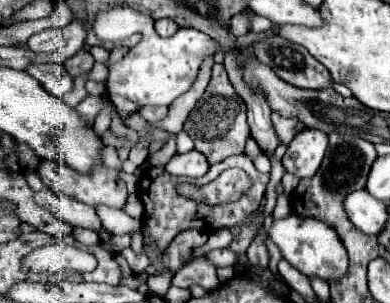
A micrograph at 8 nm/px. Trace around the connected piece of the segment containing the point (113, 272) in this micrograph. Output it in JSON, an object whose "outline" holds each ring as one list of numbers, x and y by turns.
{"outline":[[100,245,86,247,92,255,98,259,98,267,92,273,84,273,84,281,96,281,96,283,108,283,108,285,118,285,122,281,122,269,116,263,114,253,102,249]]}

